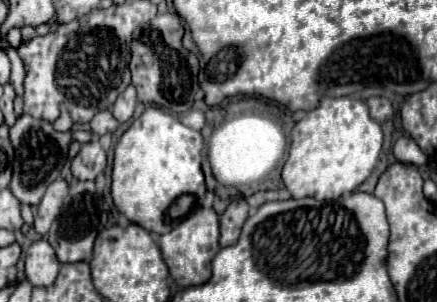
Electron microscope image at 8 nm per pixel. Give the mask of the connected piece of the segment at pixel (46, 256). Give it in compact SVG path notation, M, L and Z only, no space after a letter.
M37 240L25 256L25 274L33 286L51 286L59 272L59 260L47 240Z

